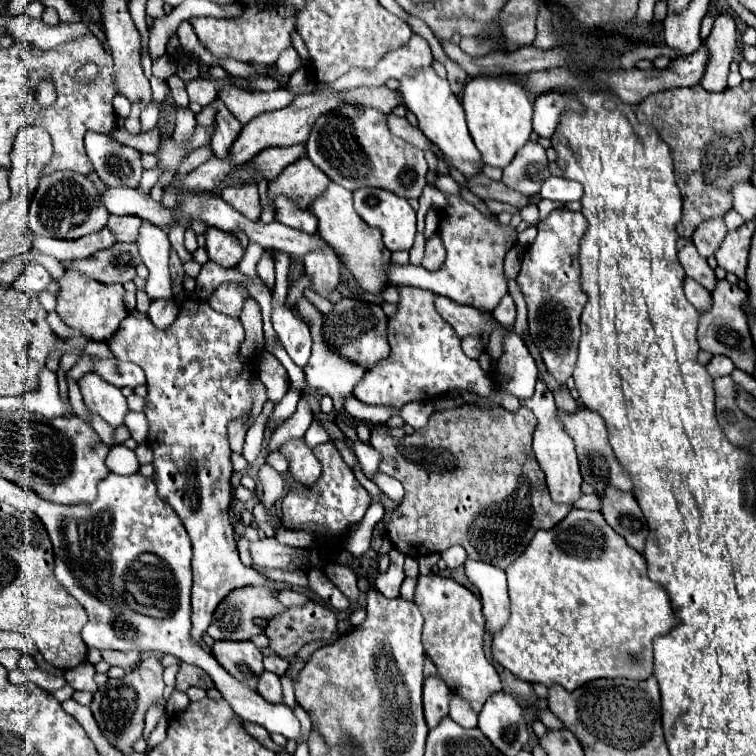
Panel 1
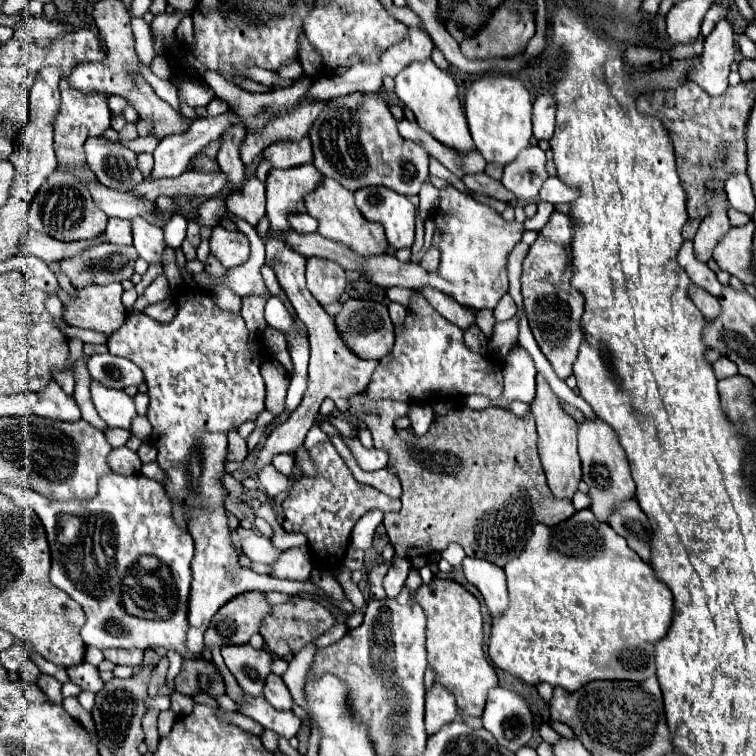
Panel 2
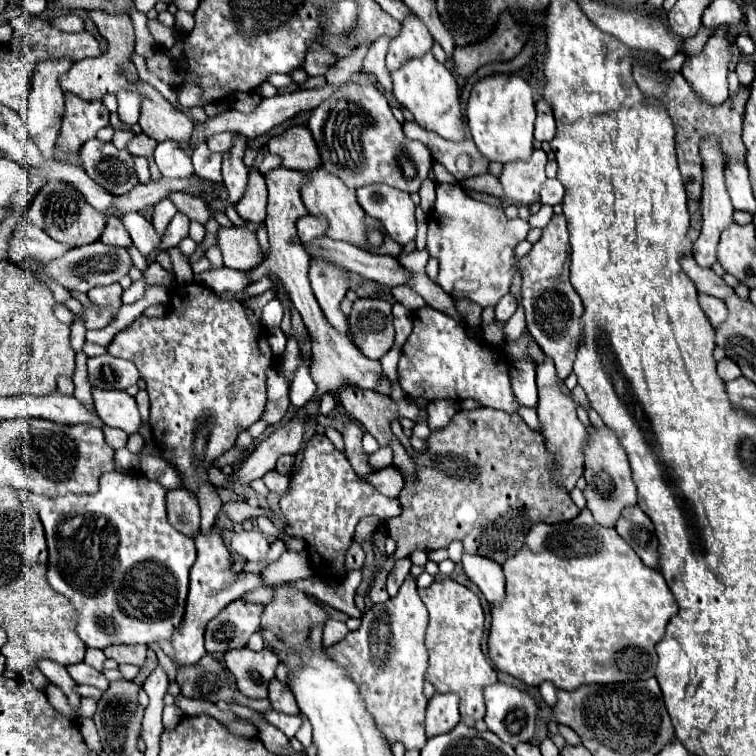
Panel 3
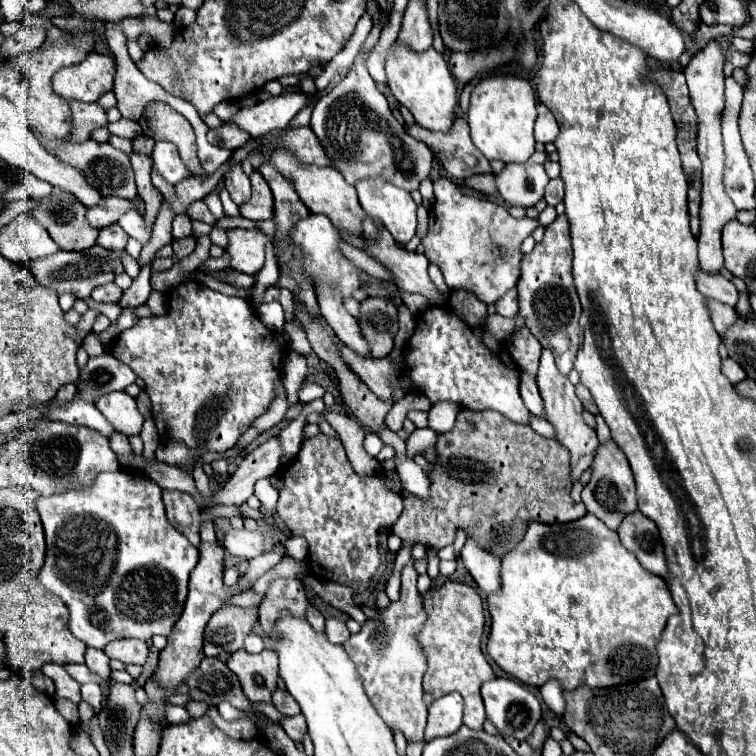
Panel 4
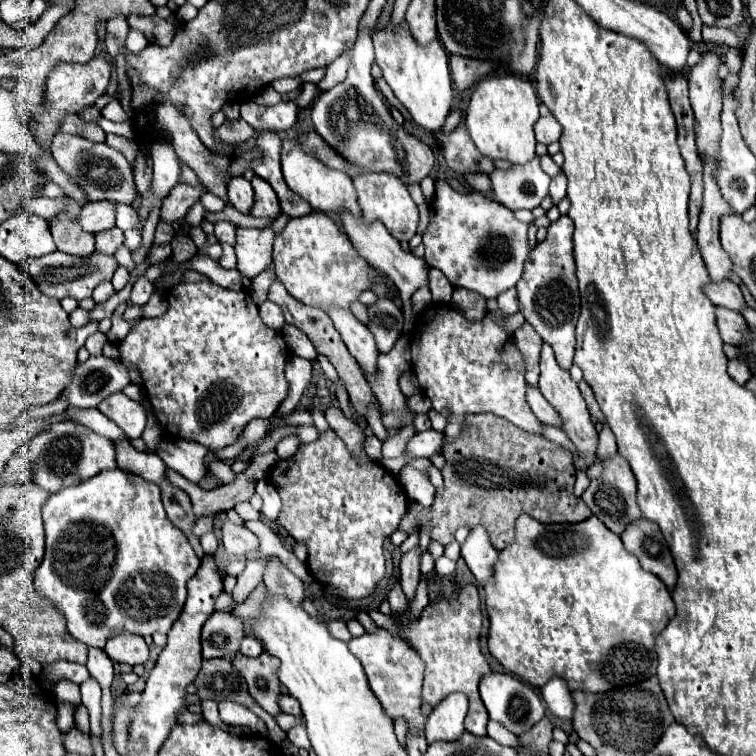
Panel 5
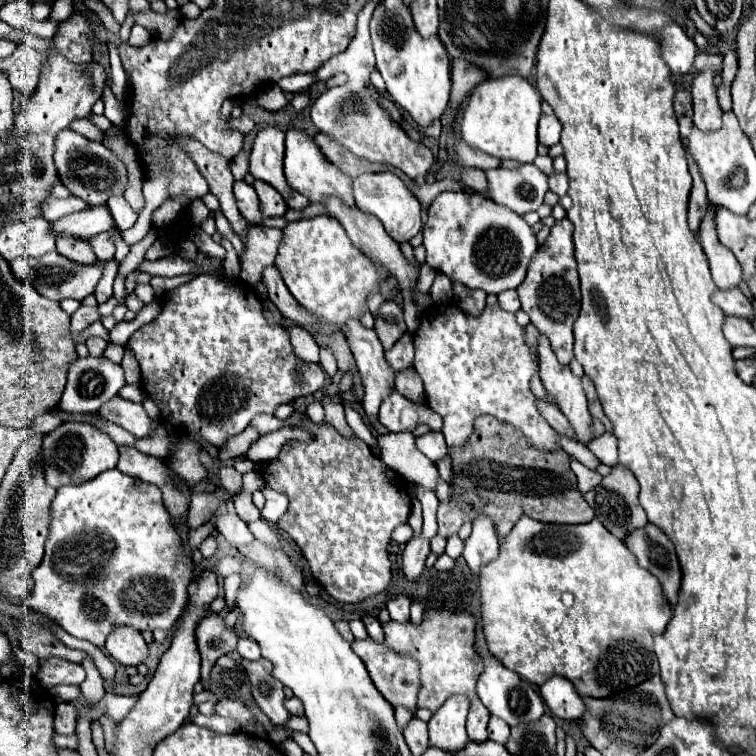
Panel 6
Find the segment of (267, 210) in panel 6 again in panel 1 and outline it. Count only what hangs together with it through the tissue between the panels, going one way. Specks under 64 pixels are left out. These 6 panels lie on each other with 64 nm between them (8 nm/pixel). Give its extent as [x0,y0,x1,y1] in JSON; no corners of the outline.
[220,184,262,220]

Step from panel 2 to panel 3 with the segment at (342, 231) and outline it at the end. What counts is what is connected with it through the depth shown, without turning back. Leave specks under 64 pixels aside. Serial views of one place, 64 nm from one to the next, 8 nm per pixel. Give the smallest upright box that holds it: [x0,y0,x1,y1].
[300,168,366,248]

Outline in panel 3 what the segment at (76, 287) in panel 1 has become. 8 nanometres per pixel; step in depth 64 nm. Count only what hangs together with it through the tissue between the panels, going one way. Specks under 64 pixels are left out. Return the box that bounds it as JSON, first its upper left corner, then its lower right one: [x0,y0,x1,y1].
[86,284,122,330]

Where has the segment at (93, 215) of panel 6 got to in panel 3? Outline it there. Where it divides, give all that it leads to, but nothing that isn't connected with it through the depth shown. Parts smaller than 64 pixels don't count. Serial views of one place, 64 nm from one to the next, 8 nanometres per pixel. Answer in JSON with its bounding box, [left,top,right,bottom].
[104,176,198,218]

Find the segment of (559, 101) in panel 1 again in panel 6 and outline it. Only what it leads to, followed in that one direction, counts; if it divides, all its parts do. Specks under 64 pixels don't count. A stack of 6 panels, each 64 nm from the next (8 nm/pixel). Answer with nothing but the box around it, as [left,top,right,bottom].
[538,102,562,146]

